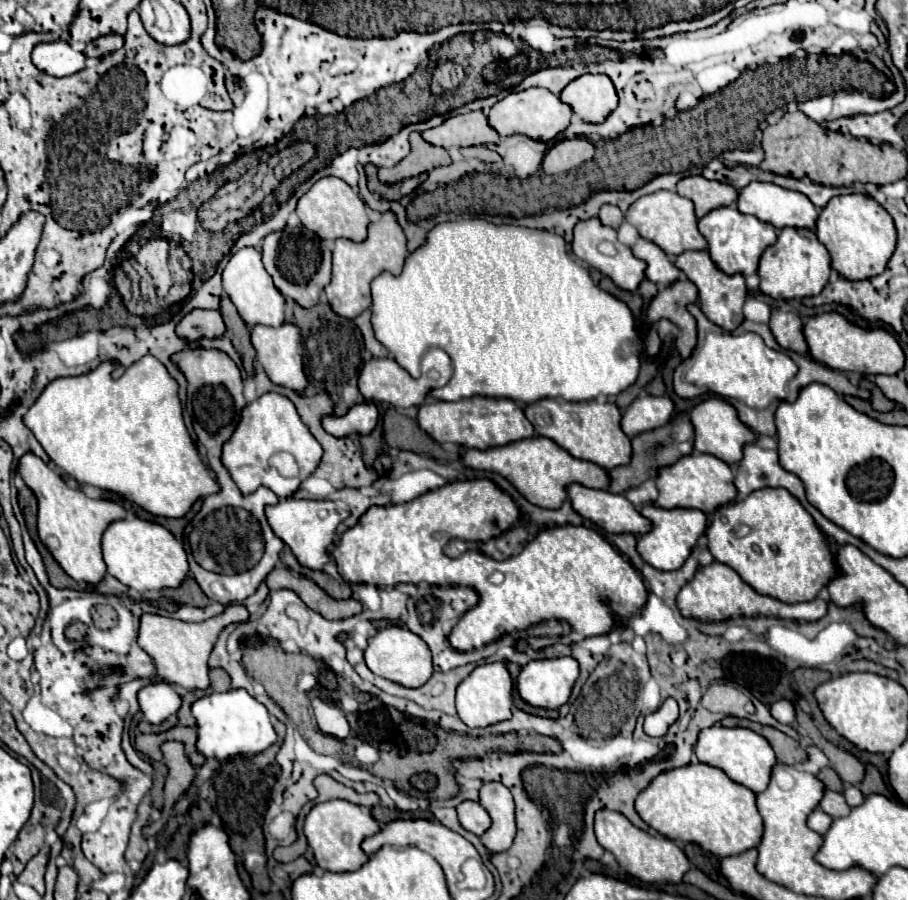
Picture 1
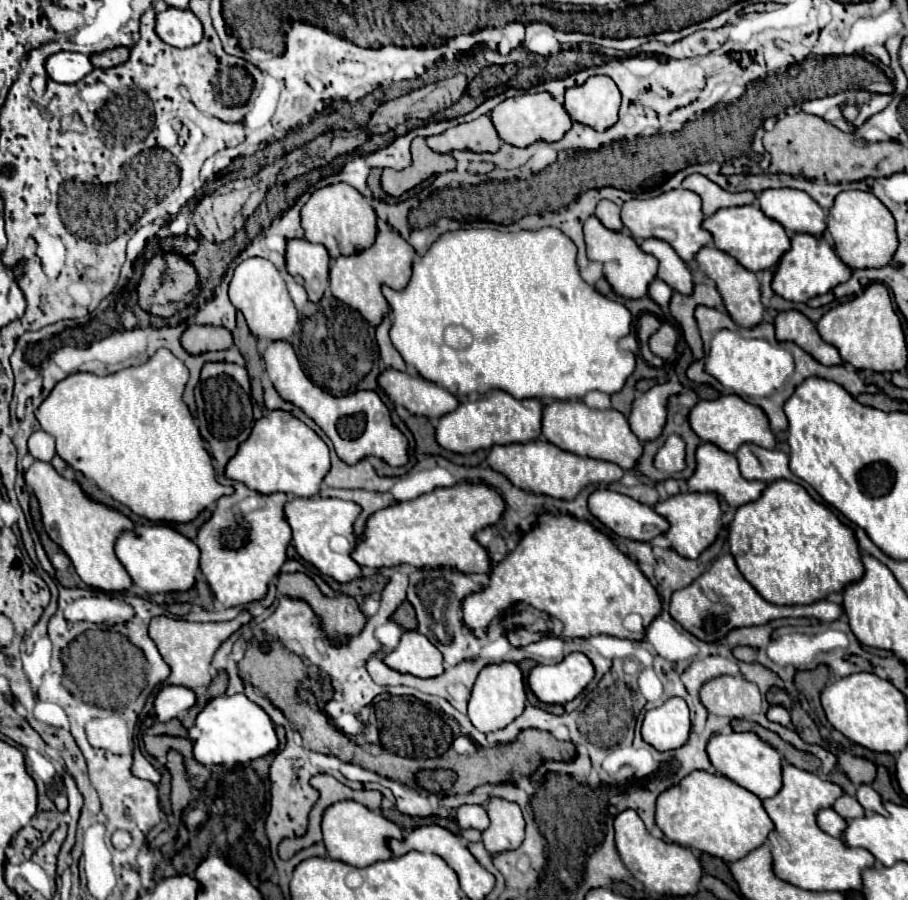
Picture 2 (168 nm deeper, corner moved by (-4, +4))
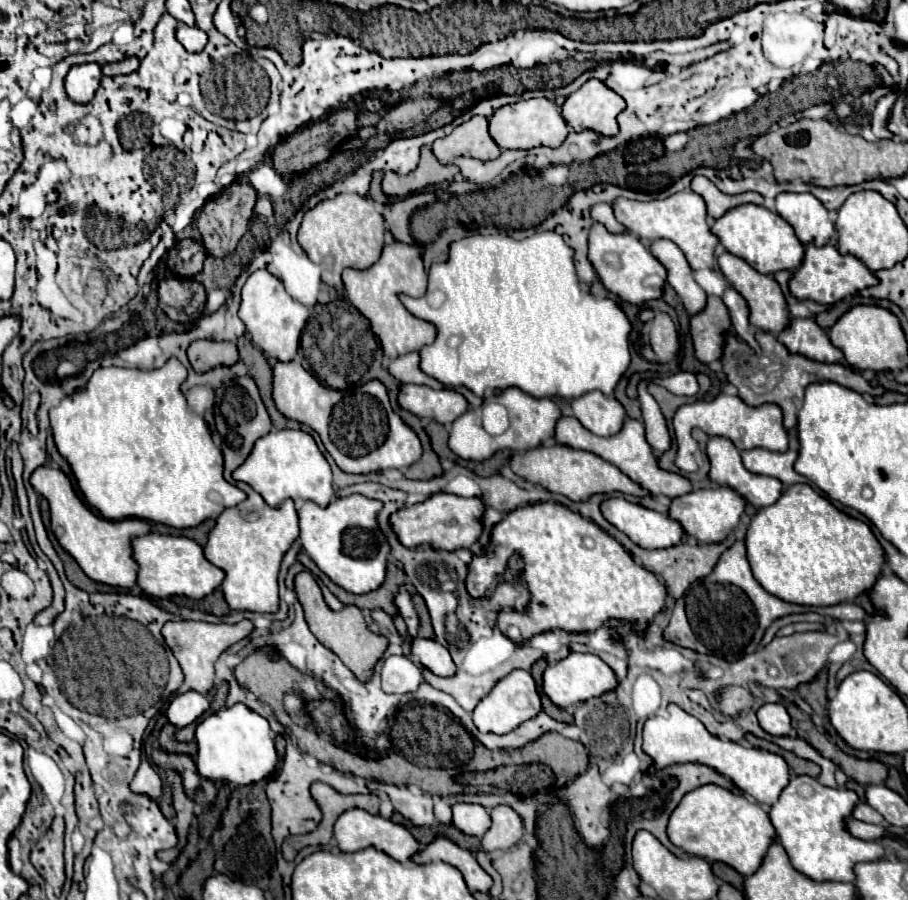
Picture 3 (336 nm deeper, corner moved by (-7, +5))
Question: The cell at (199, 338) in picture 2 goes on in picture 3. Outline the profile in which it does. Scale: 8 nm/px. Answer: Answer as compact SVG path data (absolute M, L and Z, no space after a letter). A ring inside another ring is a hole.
M195 340L187 350L189 362L195 372L207 372L213 366L233 366L239 360L237 346L233 342Z

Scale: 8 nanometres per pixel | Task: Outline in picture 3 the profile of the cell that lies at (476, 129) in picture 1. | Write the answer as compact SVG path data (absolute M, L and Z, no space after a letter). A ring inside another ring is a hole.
M473 116L469 122L457 126L449 136L435 140L433 154L441 164L451 164L457 156L493 160L501 152L489 136L487 120L483 116Z

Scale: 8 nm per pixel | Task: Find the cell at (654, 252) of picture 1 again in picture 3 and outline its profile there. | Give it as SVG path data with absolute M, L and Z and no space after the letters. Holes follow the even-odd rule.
M655 240L651 254L667 268L667 282L679 294L689 316L699 314L707 304L705 290L693 280L693 270L687 264L683 252L671 240Z

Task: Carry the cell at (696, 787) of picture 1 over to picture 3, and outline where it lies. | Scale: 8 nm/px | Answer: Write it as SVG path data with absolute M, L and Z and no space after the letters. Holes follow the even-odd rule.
M713 784L695 788L695 792L689 792L679 802L679 808L671 814L667 834L669 840L689 856L725 862L743 876L757 872L767 848L777 838L769 814L757 802L749 802L745 796L727 792L725 788L715 788Z

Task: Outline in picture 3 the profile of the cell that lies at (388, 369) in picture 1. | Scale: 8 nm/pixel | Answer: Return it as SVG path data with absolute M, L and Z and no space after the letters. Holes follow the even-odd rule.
M417 384L401 386L399 406L419 418L431 418L439 424L451 424L469 408L465 396L455 390L449 388L433 390L429 386L417 386Z

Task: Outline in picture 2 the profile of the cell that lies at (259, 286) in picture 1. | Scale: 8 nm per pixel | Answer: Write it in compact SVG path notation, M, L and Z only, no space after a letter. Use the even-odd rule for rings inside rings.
M250 257L236 265L230 287L228 287L230 301L236 309L240 309L246 317L246 323L250 331L258 339L276 341L276 339L288 339L298 323L298 311L288 295L286 281L276 265L272 265L268 259L262 257Z

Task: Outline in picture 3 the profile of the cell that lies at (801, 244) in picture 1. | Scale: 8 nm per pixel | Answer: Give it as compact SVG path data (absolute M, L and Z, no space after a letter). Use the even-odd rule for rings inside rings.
M809 244L805 248L805 258L803 264L793 272L793 278L789 282L791 294L799 300L813 300L819 304L835 304L843 300L845 296L851 296L859 290L865 290L869 286L879 284L875 274L855 256L851 254L839 254L835 246L815 246Z

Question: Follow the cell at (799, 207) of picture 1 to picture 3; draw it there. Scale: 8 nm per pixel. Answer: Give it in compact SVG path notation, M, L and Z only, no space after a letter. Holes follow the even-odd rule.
M783 192L777 196L777 212L795 230L803 244L825 246L831 240L835 226L829 211L811 192Z

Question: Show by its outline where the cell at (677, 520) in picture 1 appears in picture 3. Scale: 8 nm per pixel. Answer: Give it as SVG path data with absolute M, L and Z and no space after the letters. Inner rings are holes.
M721 486L721 488L693 490L685 496L673 498L669 516L677 520L683 526L683 530L695 536L699 542L723 542L729 536L729 532L739 524L745 508L747 500L739 492L735 492L729 486Z

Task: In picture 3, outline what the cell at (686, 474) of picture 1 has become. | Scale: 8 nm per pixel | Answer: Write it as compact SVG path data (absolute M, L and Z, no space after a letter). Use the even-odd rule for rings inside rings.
M715 436L715 438L709 438L707 442L707 456L709 456L709 462L711 462L711 470L709 470L709 478L719 482L719 484L727 484L731 486L733 490L737 490L753 508L765 508L765 506L771 506L779 500L781 492L783 492L783 484L771 476L757 476L757 474L751 474L743 462L741 462L741 452L735 448L735 444L727 438L721 438L721 436Z

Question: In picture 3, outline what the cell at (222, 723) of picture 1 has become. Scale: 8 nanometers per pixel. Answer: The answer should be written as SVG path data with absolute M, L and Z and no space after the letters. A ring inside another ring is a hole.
M235 704L231 708L223 708L211 716L207 716L197 726L197 772L213 782L227 782L235 786L247 786L253 782L261 782L271 778L277 766L275 752L275 734L271 732L267 720L255 712L251 712L243 704Z

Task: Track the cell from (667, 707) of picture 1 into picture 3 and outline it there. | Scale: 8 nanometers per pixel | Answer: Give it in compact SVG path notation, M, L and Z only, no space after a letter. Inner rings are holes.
M669 704L663 712L649 718L643 728L643 752L653 760L649 766L649 774L663 770L673 764L705 764L719 772L721 776L731 778L731 782L741 788L745 794L753 796L763 806L773 806L781 794L781 790L789 784L789 768L781 756L759 748L743 748L737 742L717 738L705 730L705 726L683 712L679 706Z

